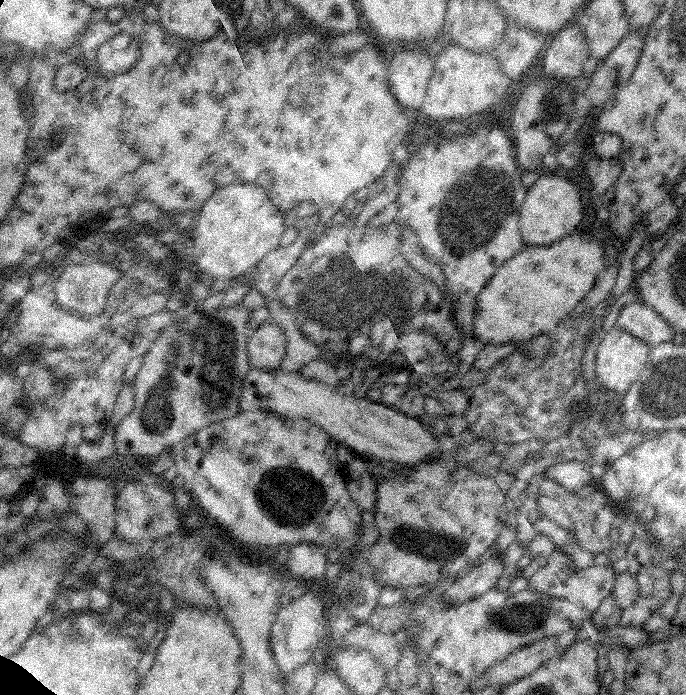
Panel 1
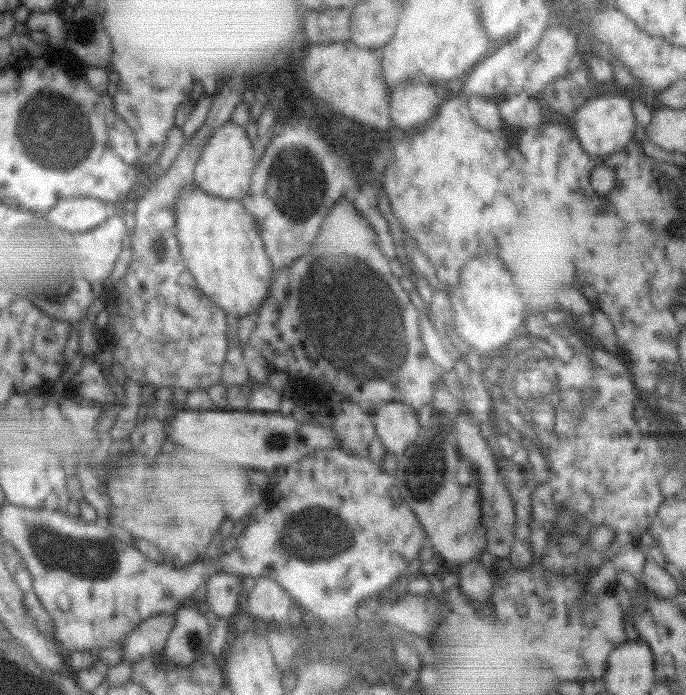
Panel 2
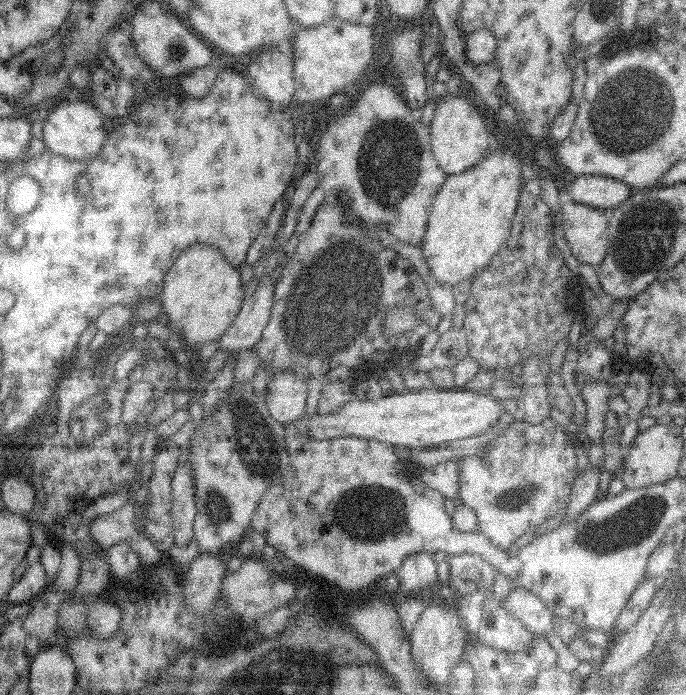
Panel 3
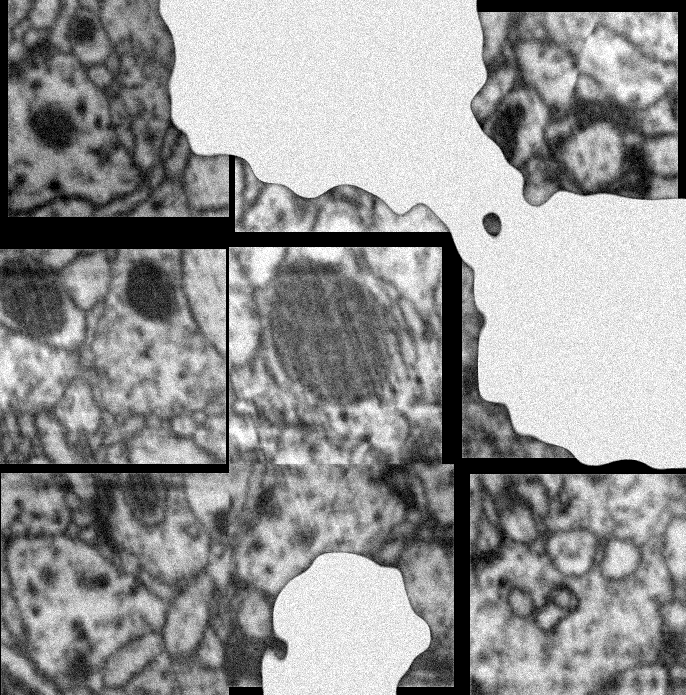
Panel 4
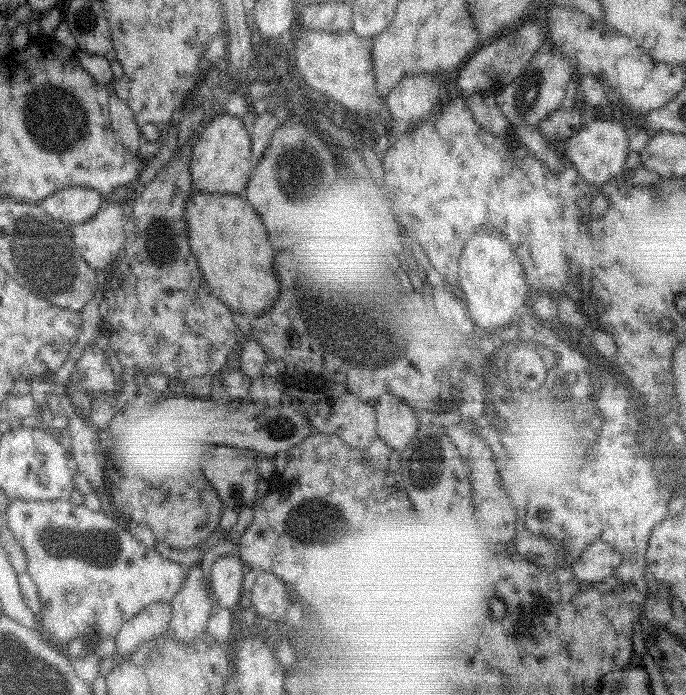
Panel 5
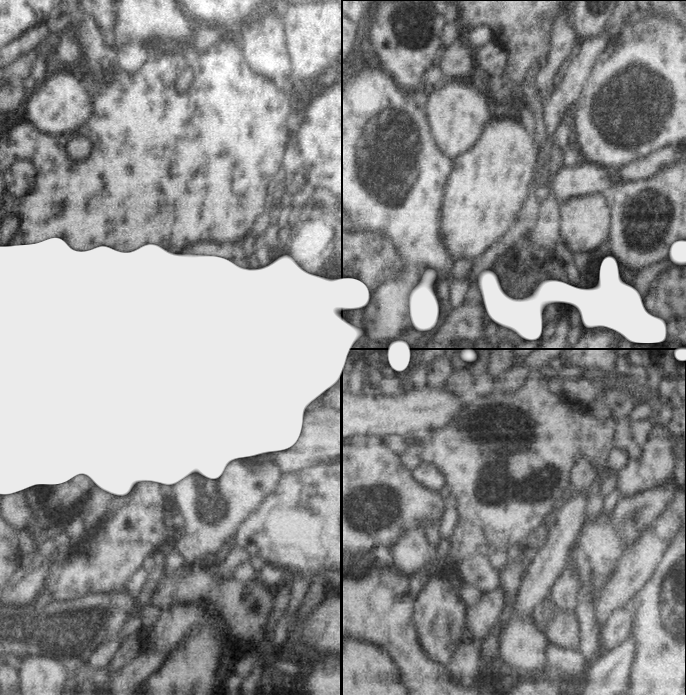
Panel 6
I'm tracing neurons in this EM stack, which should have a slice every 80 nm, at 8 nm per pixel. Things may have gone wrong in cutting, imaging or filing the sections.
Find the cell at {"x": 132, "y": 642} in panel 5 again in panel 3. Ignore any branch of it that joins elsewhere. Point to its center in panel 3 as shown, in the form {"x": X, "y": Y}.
{"x": 526, "y": 607}

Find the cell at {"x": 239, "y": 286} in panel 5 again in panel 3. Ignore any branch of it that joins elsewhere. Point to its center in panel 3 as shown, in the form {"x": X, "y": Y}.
{"x": 471, "y": 215}

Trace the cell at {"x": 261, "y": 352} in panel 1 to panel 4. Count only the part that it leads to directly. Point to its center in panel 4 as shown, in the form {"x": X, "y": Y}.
{"x": 389, "y": 431}

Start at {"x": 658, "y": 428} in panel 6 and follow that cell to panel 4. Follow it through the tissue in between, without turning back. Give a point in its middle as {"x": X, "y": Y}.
{"x": 18, "y": 497}

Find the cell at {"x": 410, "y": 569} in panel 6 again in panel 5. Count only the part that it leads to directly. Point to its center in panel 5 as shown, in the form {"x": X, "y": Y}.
{"x": 271, "y": 595}

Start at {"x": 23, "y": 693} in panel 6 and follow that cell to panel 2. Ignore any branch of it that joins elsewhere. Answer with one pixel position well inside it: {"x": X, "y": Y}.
{"x": 630, "y": 674}

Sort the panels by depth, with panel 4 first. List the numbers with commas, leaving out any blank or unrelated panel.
4, 5, 2, 3, 1, 6

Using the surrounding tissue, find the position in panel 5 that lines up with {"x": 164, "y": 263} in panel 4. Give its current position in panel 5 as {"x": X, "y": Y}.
{"x": 177, "y": 228}

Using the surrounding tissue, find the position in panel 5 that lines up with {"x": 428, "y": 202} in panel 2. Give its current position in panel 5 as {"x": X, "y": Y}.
{"x": 428, "y": 186}

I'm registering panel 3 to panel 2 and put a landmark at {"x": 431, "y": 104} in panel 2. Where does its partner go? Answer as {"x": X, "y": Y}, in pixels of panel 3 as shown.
{"x": 254, "y": 88}

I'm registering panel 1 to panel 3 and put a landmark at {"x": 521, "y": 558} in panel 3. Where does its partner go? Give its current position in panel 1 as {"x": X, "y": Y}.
{"x": 402, "y": 605}

